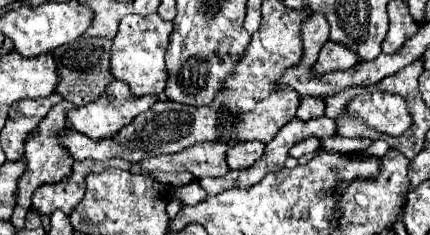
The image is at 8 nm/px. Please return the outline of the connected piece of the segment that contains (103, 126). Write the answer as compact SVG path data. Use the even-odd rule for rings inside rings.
M113 80L107 84L107 90L97 96L97 100L85 104L85 106L77 106L73 110L67 112L67 124L81 132L81 134L87 134L89 138L97 140L97 138L107 138L107 136L115 136L115 132L123 126L129 124L131 118L135 118L139 112L151 108L151 104L157 102L157 96L131 96L131 90L127 88L127 84L123 84L121 80Z

